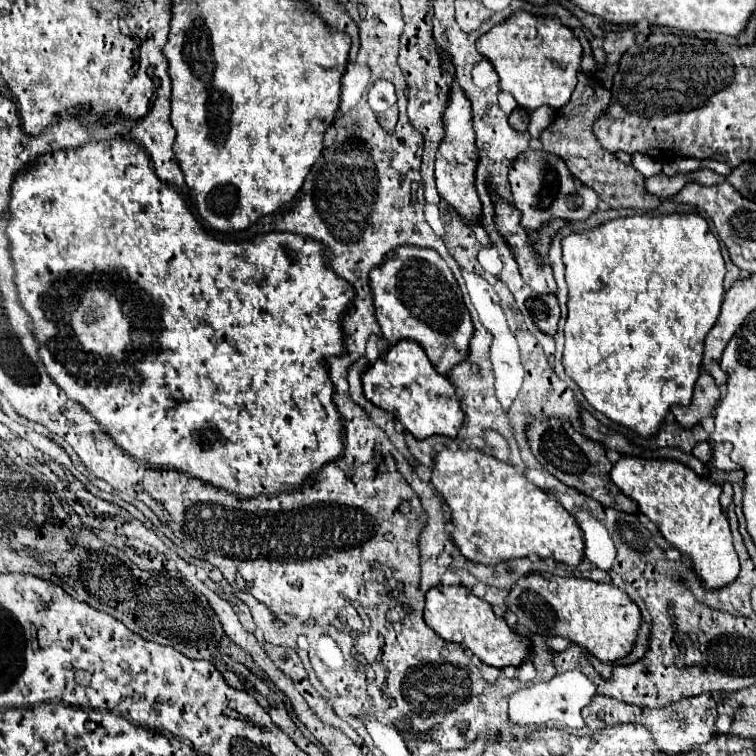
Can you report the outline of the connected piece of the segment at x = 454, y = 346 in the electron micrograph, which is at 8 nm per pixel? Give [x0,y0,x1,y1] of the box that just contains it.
[369,244,473,374]

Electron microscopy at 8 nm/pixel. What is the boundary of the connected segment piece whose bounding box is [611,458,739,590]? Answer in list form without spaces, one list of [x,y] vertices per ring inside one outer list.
[[[621,458],[611,470],[611,480],[627,498],[637,502],[639,512],[657,524],[661,536],[679,550],[681,556],[691,560],[705,590],[721,590],[735,582],[739,574],[739,558],[733,550],[729,522],[719,504],[721,488],[715,488],[709,480],[697,476],[691,468],[675,460]]]

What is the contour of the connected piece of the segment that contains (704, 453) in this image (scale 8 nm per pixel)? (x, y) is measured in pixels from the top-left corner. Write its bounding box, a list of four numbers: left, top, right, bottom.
[693,442,713,464]

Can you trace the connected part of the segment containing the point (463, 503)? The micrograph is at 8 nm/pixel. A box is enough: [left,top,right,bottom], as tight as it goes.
[431,448,583,566]

